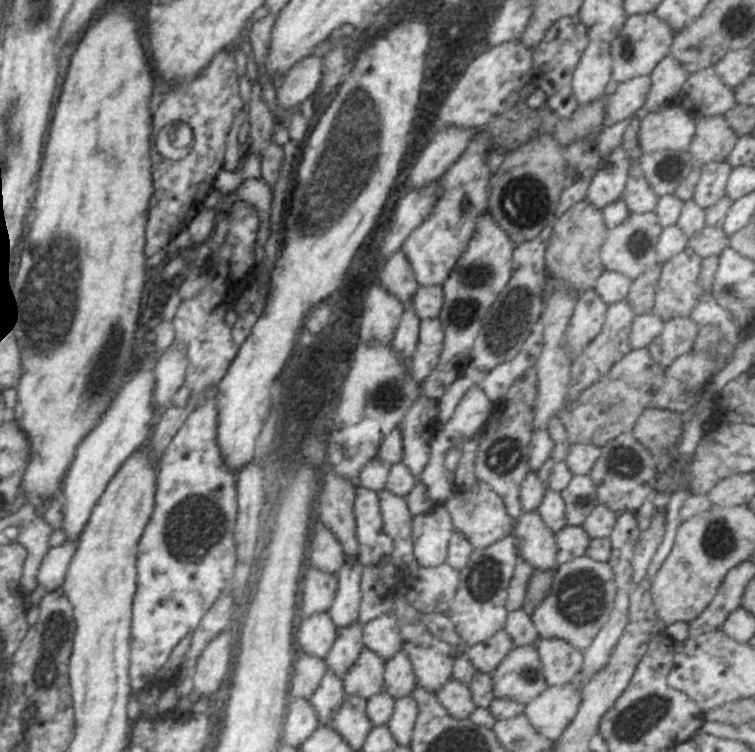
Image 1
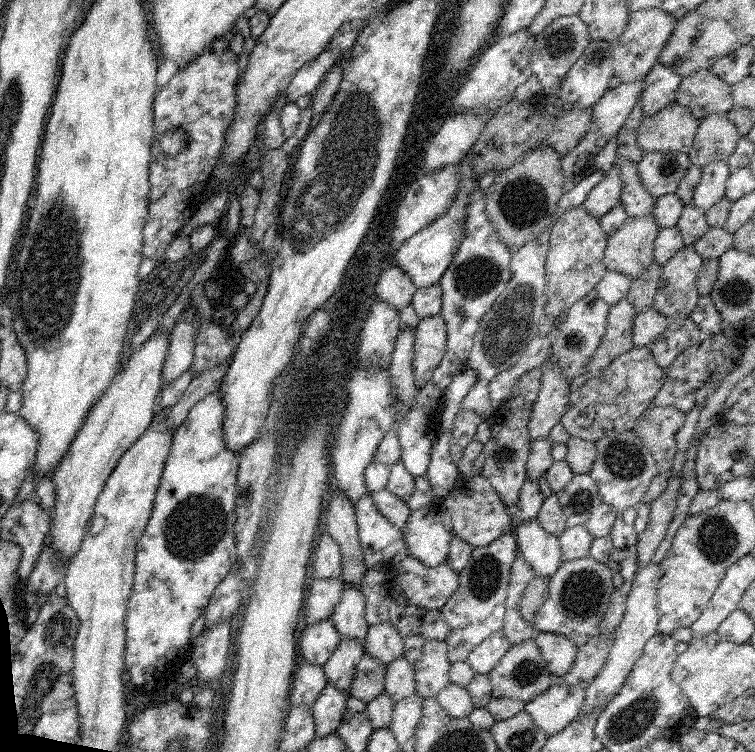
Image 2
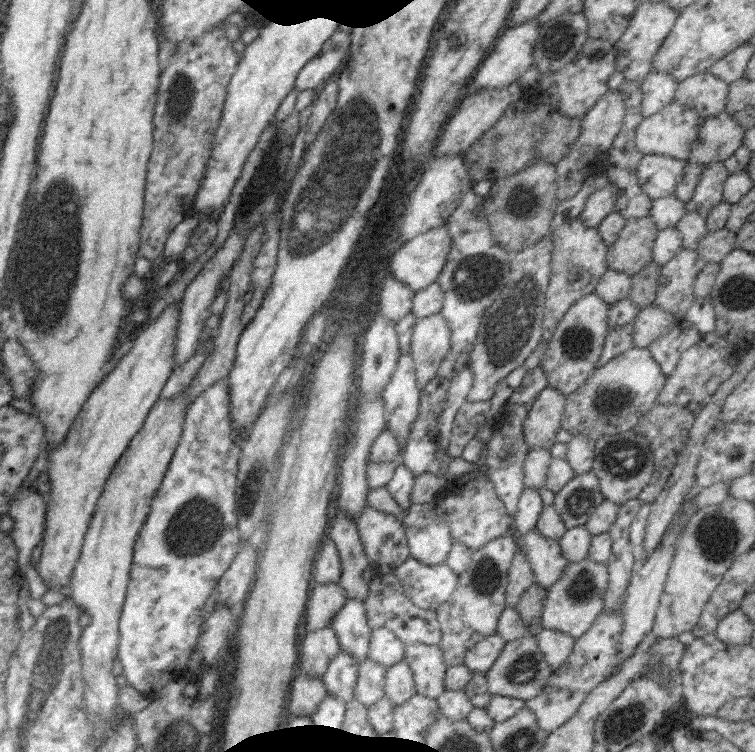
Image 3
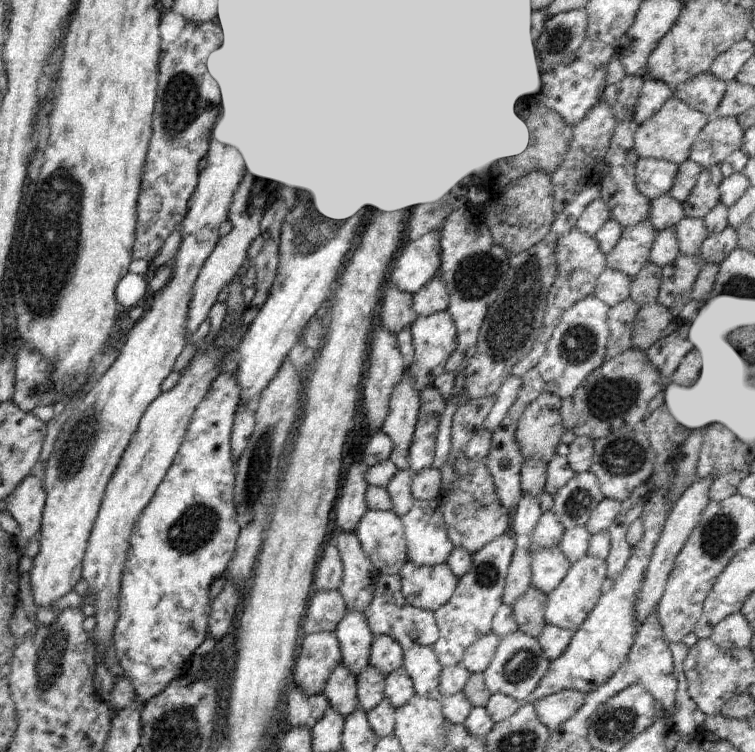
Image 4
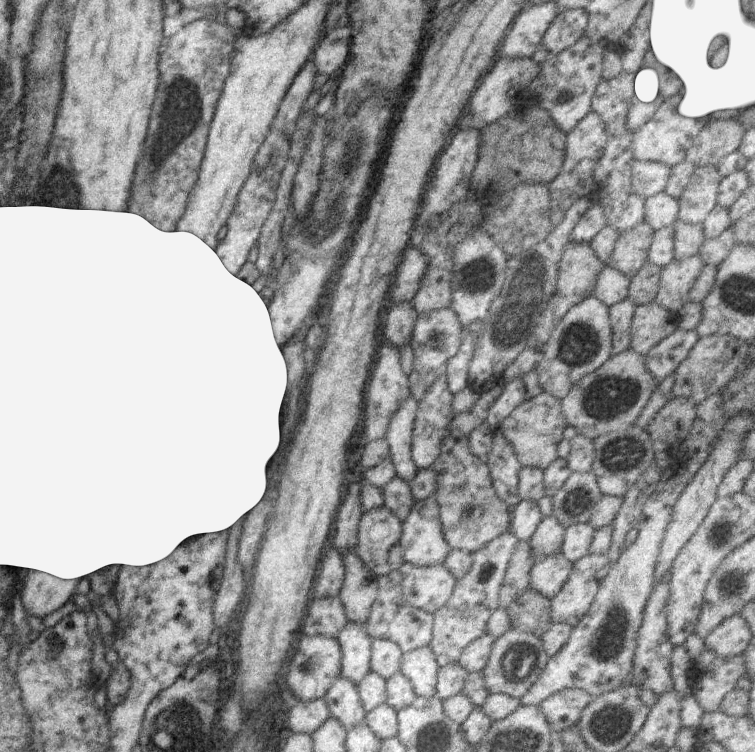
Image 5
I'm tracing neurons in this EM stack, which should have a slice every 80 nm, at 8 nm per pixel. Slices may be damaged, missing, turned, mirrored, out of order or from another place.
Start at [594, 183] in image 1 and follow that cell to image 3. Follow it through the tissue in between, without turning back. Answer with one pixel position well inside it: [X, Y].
[601, 204]

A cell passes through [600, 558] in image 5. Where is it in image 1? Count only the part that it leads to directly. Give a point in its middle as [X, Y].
[583, 595]

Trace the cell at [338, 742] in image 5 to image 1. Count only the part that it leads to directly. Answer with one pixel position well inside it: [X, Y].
[330, 696]

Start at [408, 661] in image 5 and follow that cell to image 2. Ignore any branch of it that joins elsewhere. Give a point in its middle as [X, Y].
[432, 666]

